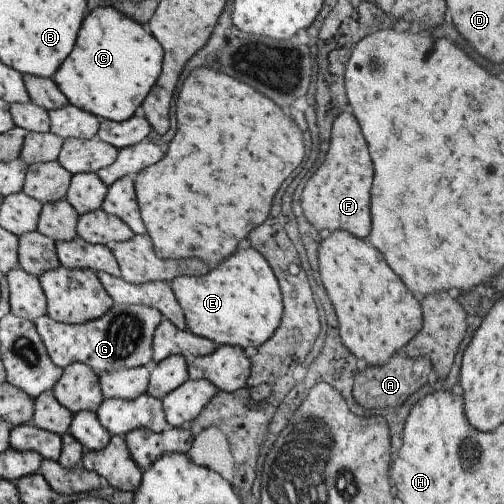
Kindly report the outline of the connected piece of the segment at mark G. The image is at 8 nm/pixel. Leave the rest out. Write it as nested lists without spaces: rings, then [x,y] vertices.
[[[115,303],[106,314],[88,322],[64,324],[46,313],[34,323],[56,366],[63,369],[72,362],[83,362],[99,376],[101,372],[149,367],[153,360],[153,334],[163,318],[154,307]]]

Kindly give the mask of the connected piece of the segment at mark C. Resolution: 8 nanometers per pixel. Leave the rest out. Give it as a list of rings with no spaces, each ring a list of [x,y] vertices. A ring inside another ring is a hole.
[[[113,6],[98,7],[88,11],[84,26],[78,34],[78,44],[54,73],[53,81],[66,95],[70,105],[80,107],[95,114],[99,119],[122,122],[132,118],[150,89],[160,76],[163,67],[163,48],[146,26],[130,18]]]

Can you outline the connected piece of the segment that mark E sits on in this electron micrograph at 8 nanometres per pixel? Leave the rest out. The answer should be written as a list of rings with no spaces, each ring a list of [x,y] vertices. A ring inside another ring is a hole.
[[[252,246],[236,250],[202,276],[177,276],[170,283],[185,314],[187,330],[216,344],[258,348],[280,324],[284,303],[279,282],[264,255]]]

